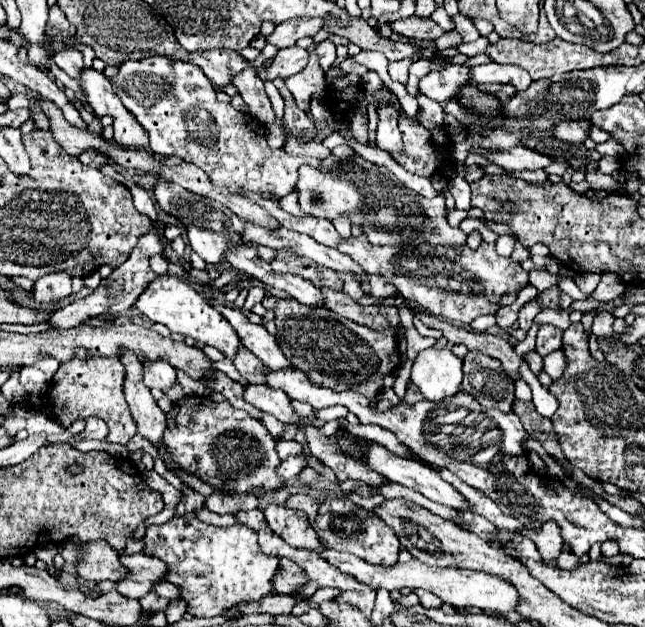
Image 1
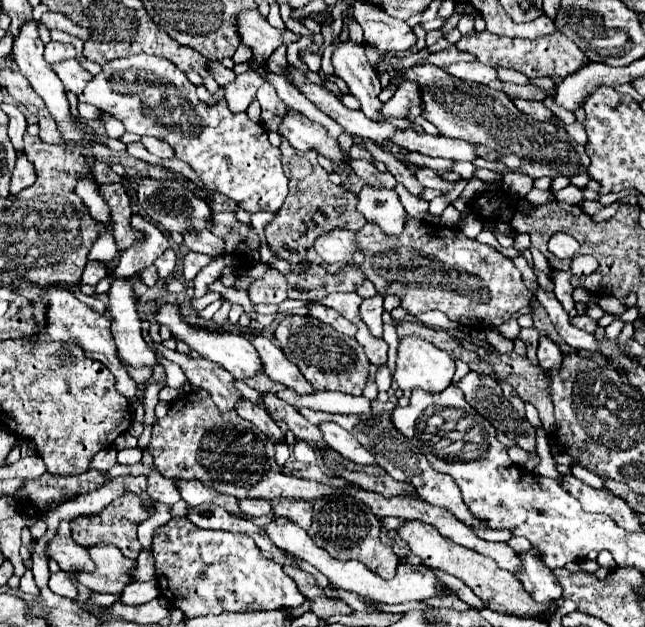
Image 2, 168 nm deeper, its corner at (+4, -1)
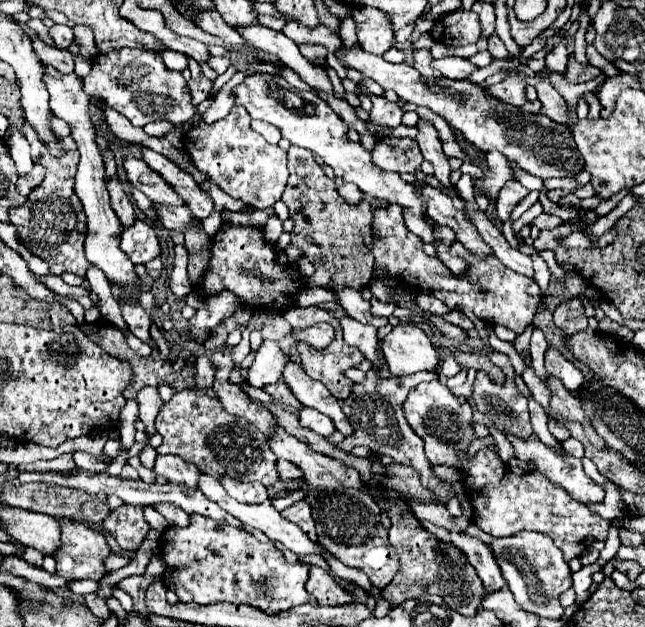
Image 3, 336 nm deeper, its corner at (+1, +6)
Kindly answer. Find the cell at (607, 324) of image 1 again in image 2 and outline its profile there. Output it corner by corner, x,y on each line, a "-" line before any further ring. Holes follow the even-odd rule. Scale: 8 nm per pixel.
582,314
582,316
574,316
574,318
570,318
570,322
572,322
572,326
576,326
576,328
580,328
580,330
586,330
586,332
594,332
596,330
596,320
592,320
590,316
586,316
586,314

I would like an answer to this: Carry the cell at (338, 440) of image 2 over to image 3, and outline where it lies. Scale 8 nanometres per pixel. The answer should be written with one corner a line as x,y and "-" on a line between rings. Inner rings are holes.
305,407
305,411
299,413
299,421
303,427
313,429
315,433
321,433
325,437
333,435
337,429
333,427
333,421
327,415
321,415
319,411
313,411
313,407

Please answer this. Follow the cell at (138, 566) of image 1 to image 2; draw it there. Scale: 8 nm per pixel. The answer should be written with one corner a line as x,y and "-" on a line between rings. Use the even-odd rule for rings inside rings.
94,544
88,548
90,558
96,564
94,572
76,572
74,578
90,588
92,592
102,594
122,594
122,590
132,582
130,580
130,568
136,562
130,562
128,558
122,558
122,552
112,544

